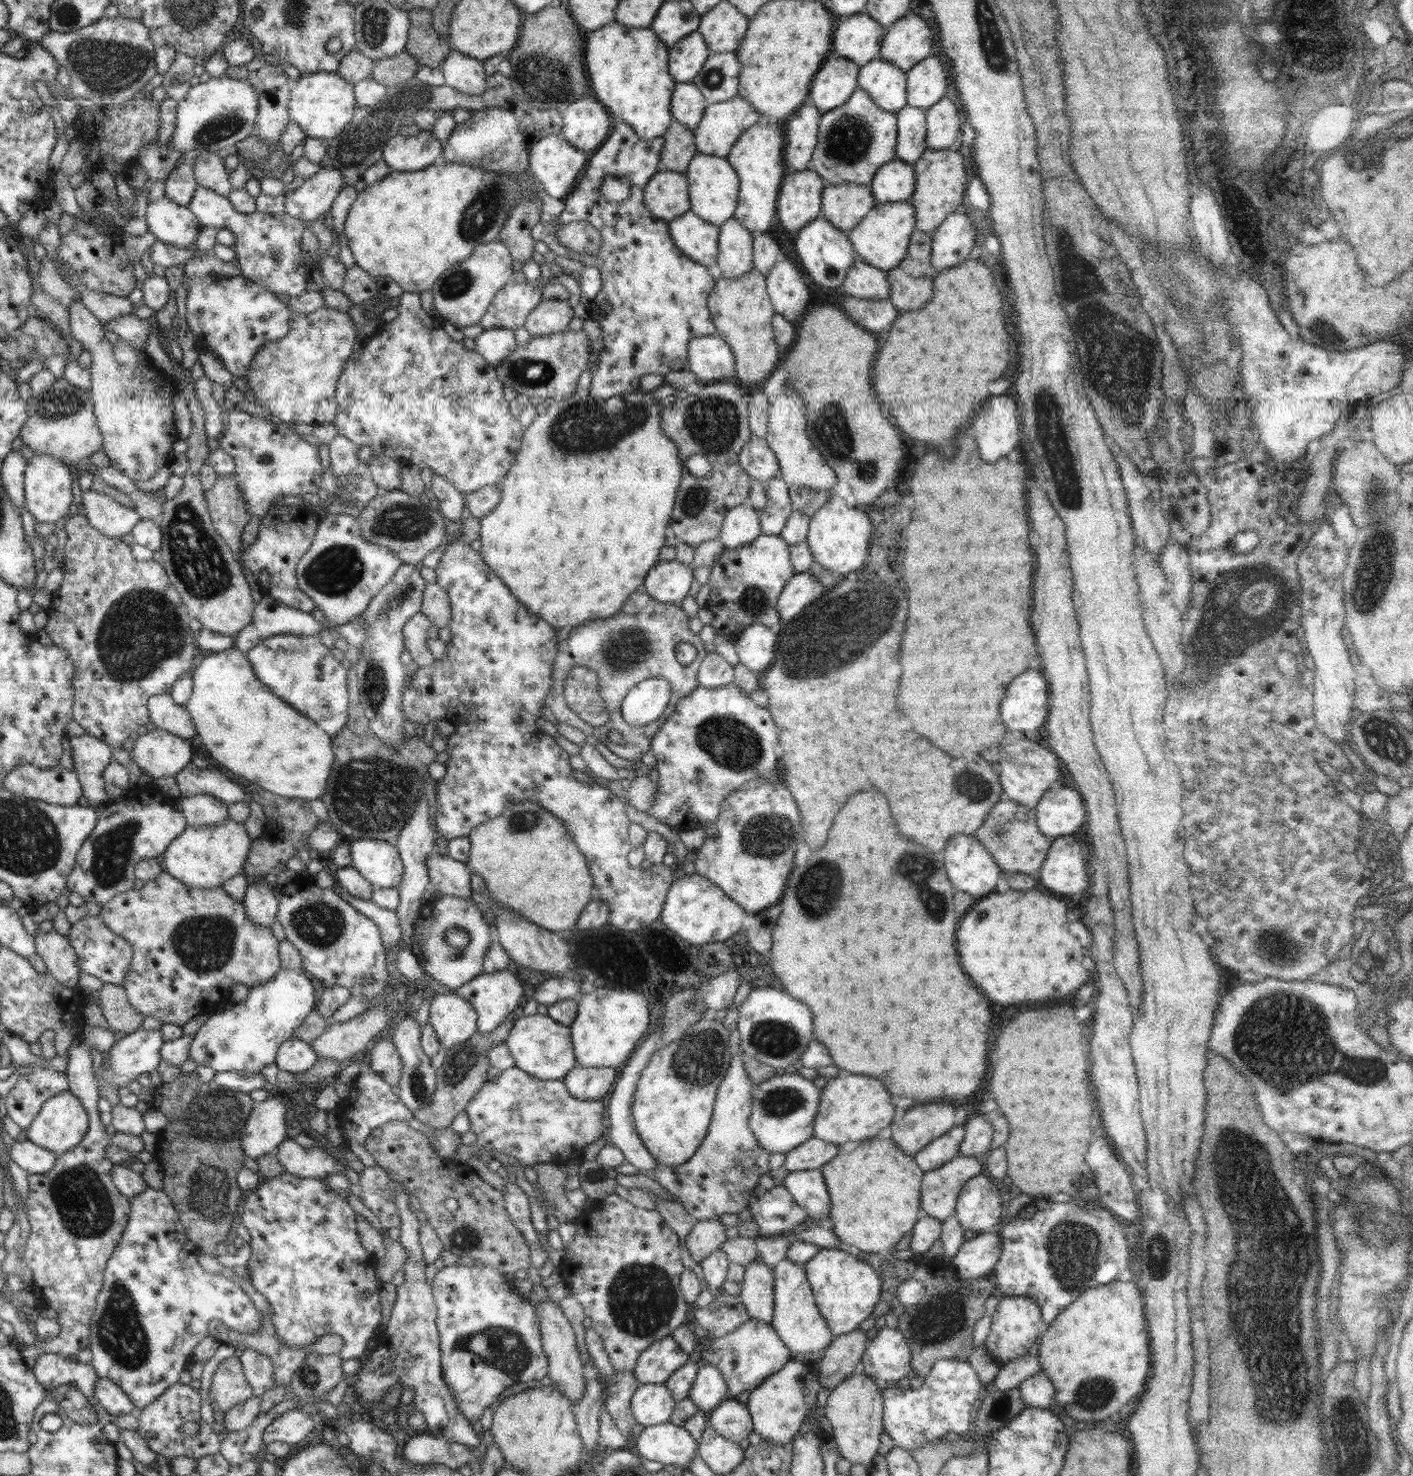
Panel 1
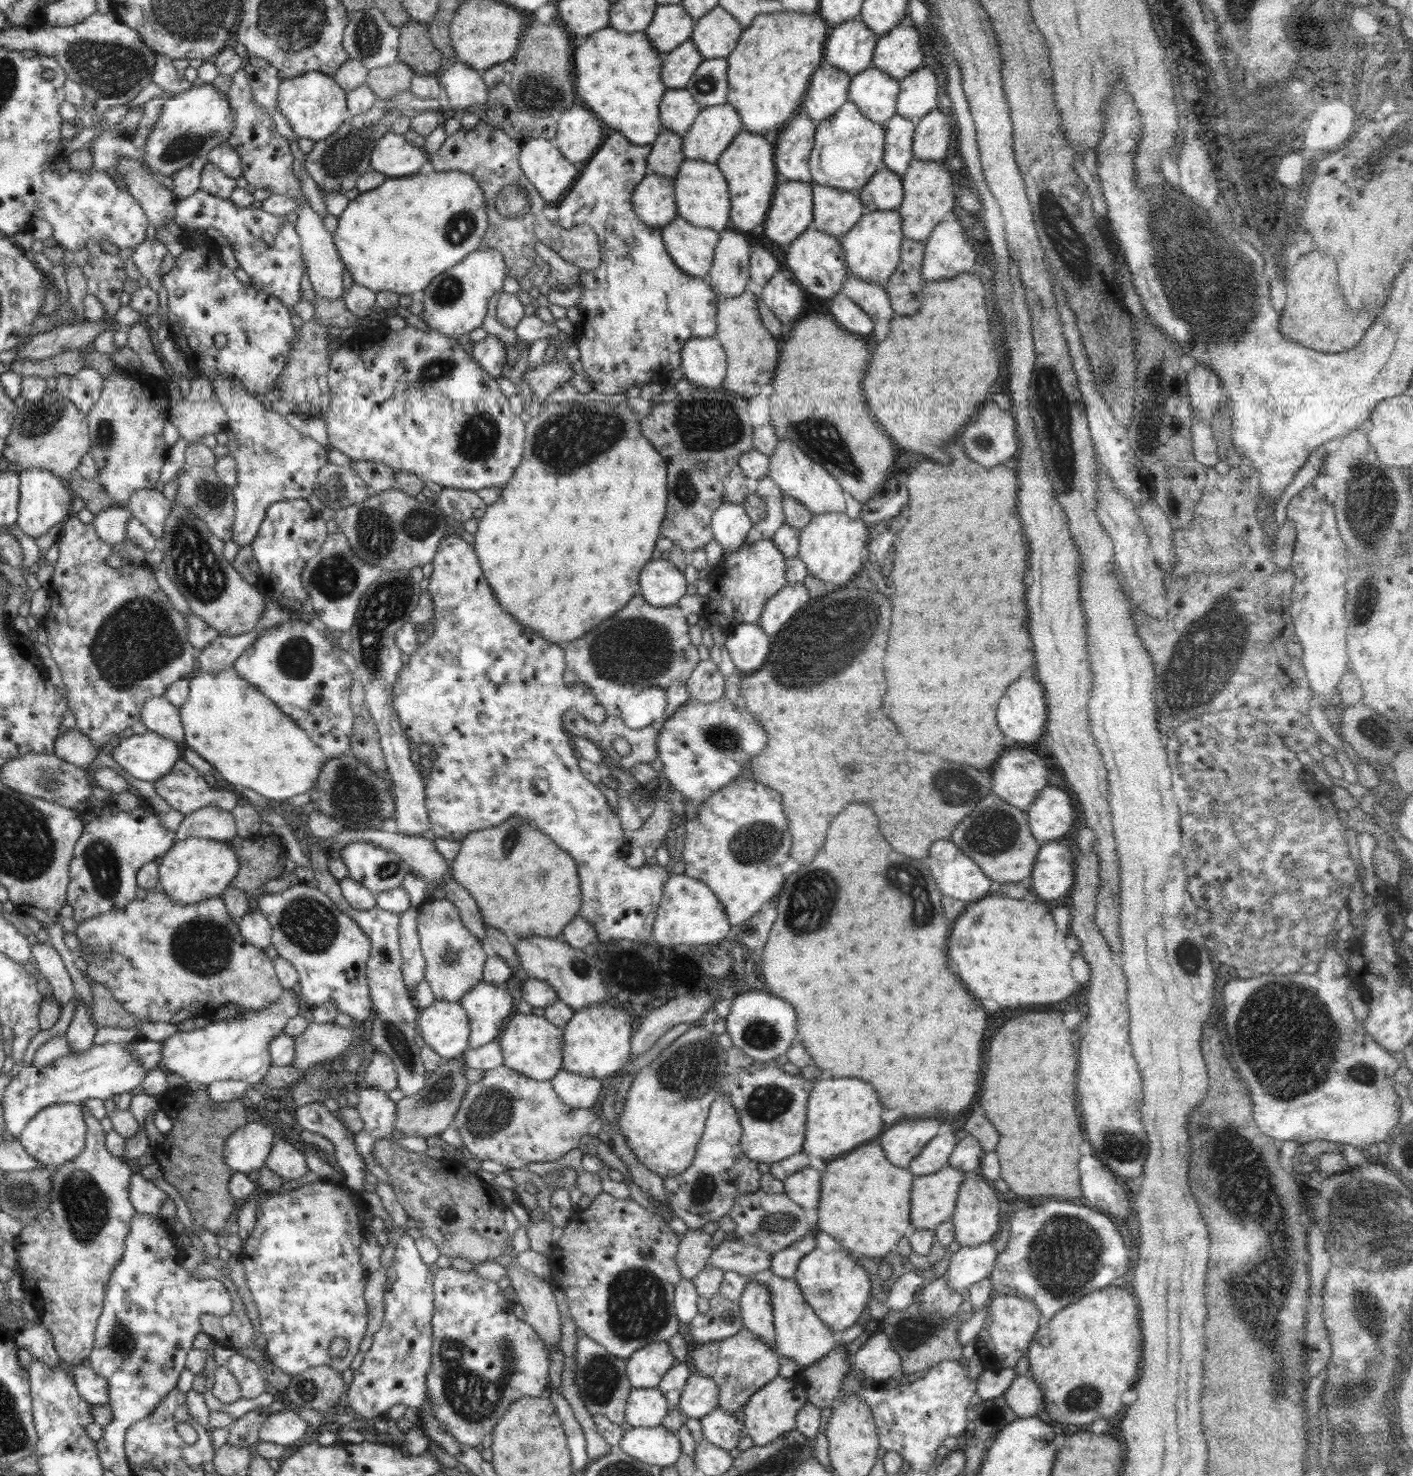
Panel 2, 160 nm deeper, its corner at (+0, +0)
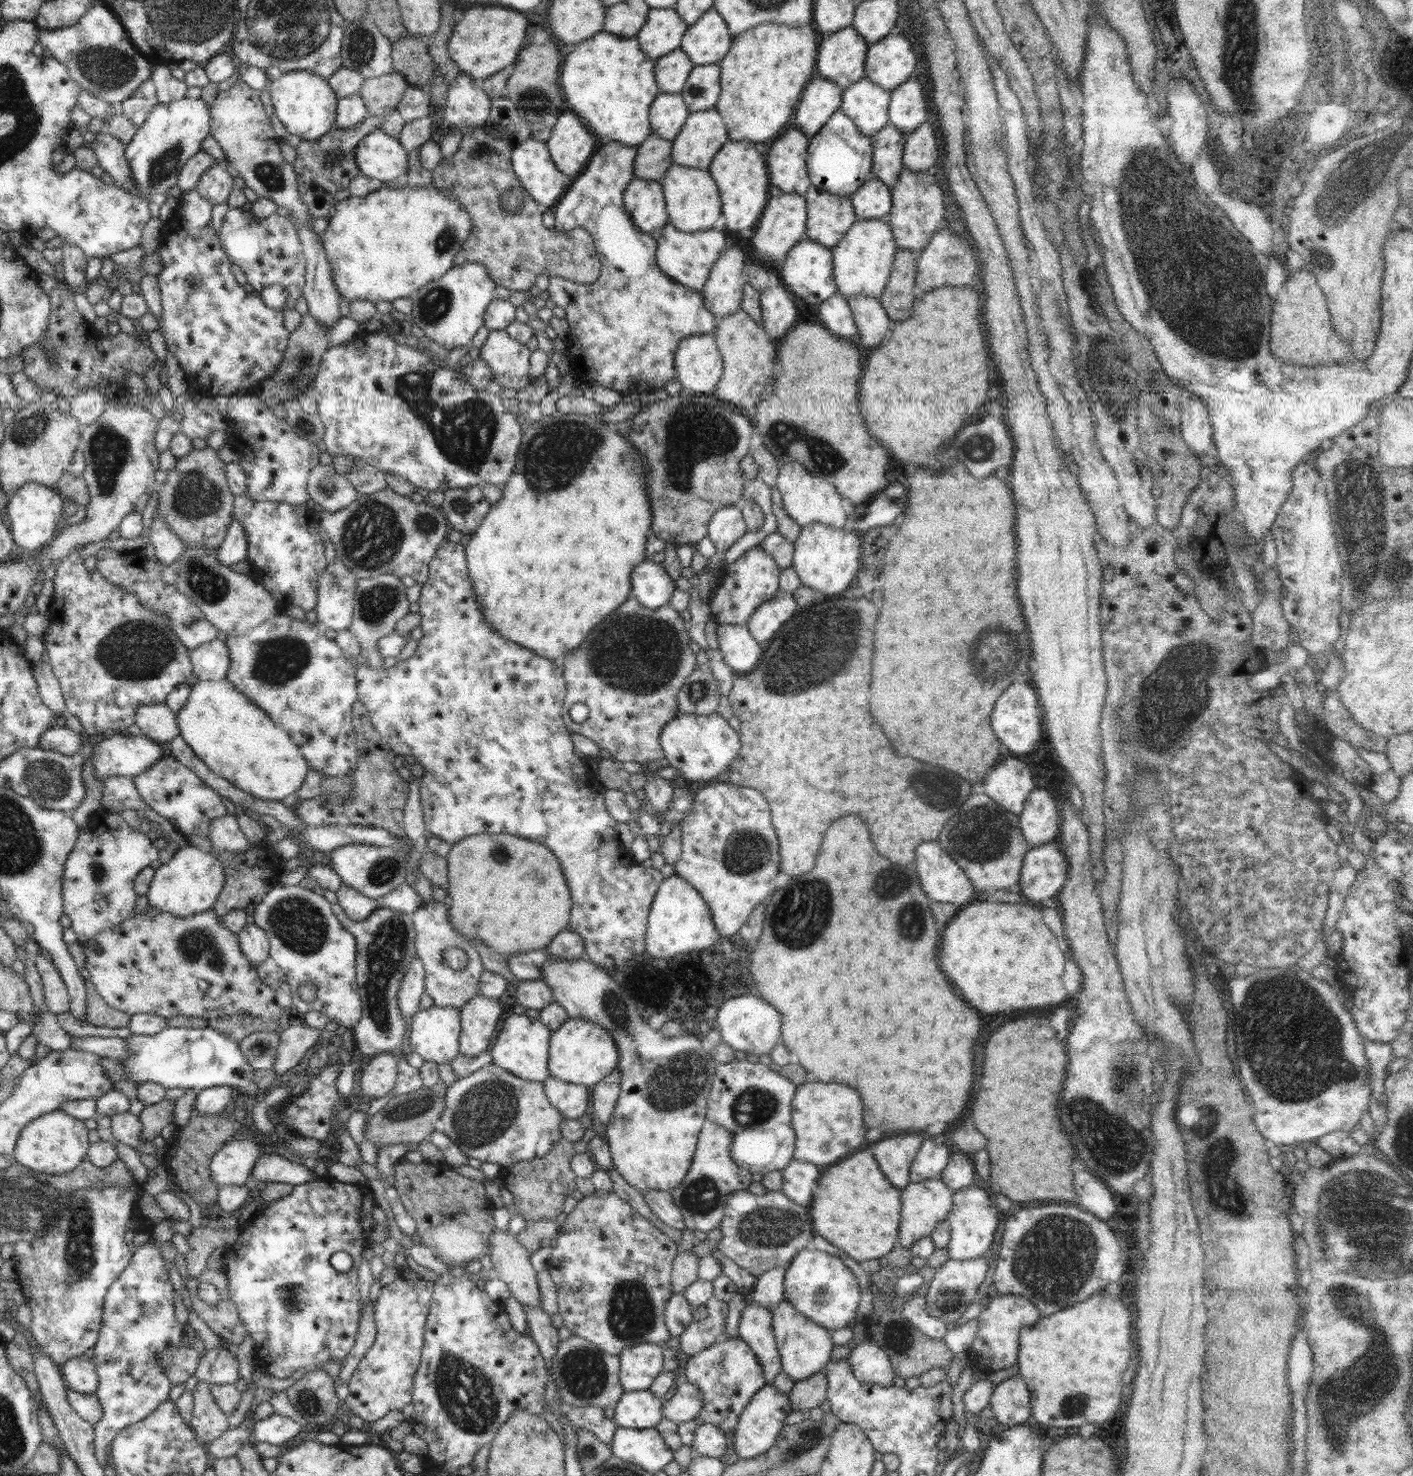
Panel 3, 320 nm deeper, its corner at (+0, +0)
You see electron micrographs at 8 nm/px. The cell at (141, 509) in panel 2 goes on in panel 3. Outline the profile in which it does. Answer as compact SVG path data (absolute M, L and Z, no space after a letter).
M158 510L154 513L154 520L150 526L150 544L156 549L156 558L164 565L173 564L179 556L184 554L184 546L176 533L170 531L164 519L158 515Z

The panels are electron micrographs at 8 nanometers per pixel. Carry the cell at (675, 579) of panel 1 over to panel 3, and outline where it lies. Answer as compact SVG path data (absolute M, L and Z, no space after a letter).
M644 560L632 569L631 585L631 597L650 609L669 605L676 588L675 581L666 572L663 563L652 560Z

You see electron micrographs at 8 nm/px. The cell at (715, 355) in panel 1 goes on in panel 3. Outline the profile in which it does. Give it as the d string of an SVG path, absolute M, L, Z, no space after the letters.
M712 334L690 335L678 343L674 364L684 392L712 394L723 375L723 360Z

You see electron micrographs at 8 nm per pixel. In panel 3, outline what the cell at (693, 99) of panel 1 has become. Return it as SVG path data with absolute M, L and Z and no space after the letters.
M661 91L655 96L649 111L651 132L672 141L691 114L682 95Z

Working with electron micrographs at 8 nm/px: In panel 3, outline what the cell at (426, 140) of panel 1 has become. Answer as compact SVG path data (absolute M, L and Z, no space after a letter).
M380 130L370 132L356 145L356 164L360 173L384 184L408 173L408 152L397 138Z

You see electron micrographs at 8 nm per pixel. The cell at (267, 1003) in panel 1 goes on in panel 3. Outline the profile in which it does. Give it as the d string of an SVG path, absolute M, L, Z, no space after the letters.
M164 1028L164 1031L149 1035L127 1037L129 1057L121 1064L128 1071L128 1081L142 1085L148 1081L166 1089L181 1088L202 1090L214 1086L228 1086L245 1091L250 1096L259 1093L254 1083L254 1072L242 1051L239 1042L226 1037L226 1033L207 1028Z

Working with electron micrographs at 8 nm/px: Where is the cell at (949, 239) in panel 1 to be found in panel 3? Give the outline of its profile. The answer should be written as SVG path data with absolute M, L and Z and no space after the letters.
M950 227L940 228L920 250L917 258L917 286L928 292L941 286L967 286L974 283L978 271L977 251Z

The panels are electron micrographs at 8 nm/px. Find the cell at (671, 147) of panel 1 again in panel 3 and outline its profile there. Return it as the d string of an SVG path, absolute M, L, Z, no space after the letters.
M650 134L637 146L634 159L634 178L659 181L673 165L672 140Z

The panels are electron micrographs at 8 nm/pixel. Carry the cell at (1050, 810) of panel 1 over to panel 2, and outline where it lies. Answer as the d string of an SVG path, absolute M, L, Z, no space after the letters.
M1046 785L1027 810L1028 824L1040 845L1063 840L1064 834L1080 823L1080 814L1074 811L1072 799L1065 790Z

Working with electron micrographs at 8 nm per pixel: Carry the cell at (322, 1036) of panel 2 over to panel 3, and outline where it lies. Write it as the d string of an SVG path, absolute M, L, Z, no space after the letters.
M299 1021L278 1033L280 1042L276 1047L276 1058L273 1064L273 1069L278 1076L286 1074L287 1070L294 1068L302 1060L304 1054L318 1044L318 1040L322 1036L320 1029L305 1027Z

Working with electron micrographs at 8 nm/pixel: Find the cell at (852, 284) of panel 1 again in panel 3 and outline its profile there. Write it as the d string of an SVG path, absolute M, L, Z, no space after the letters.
M848 296L846 300L856 323L855 342L859 342L866 348L880 344L880 340L884 338L884 332L890 328L891 320L879 299L870 296Z

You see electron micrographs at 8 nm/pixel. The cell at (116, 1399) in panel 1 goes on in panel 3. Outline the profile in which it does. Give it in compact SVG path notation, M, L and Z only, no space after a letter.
M86 1356L63 1362L61 1373L68 1389L81 1393L94 1393L99 1383L94 1363Z

